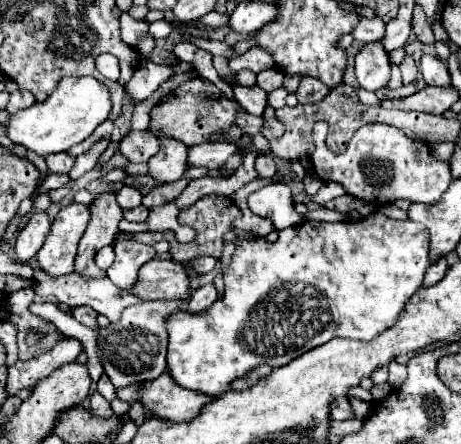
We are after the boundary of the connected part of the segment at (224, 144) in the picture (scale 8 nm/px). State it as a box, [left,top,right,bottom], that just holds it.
[187,141,237,169]

